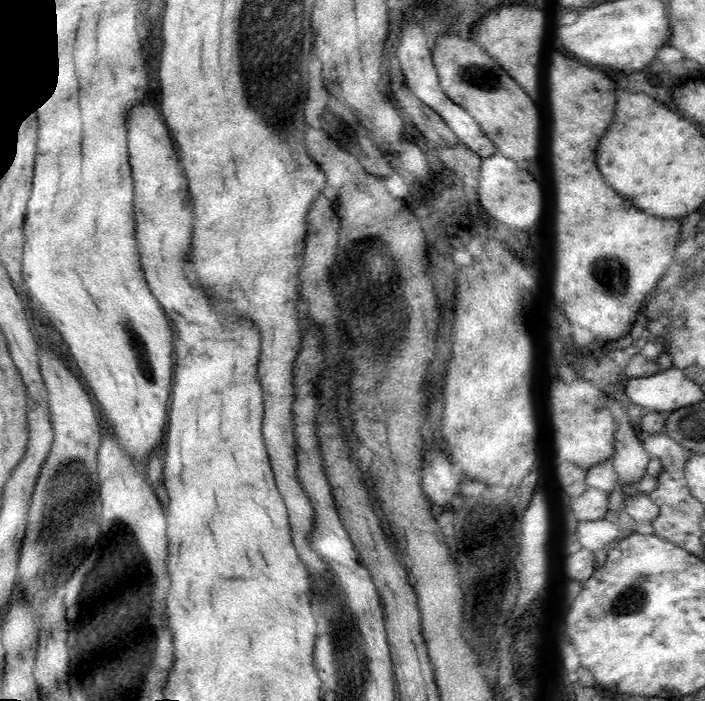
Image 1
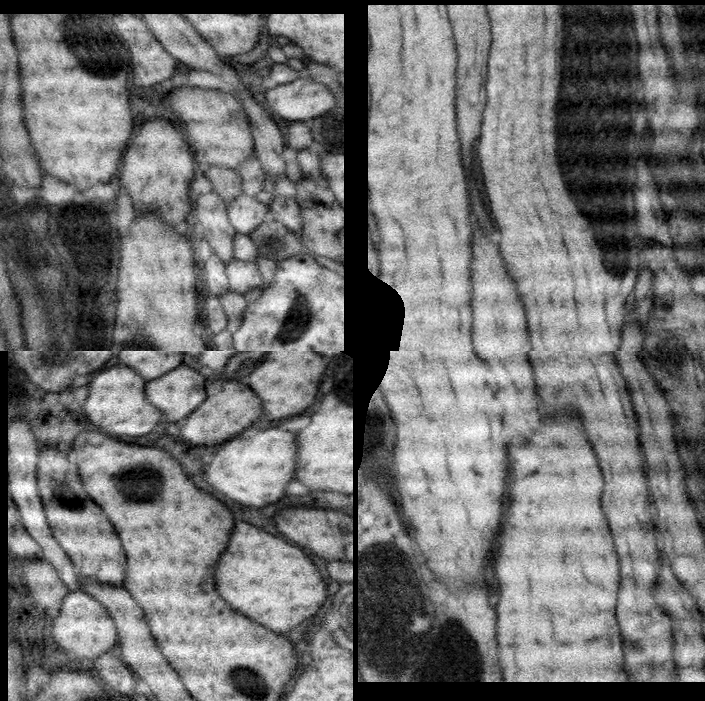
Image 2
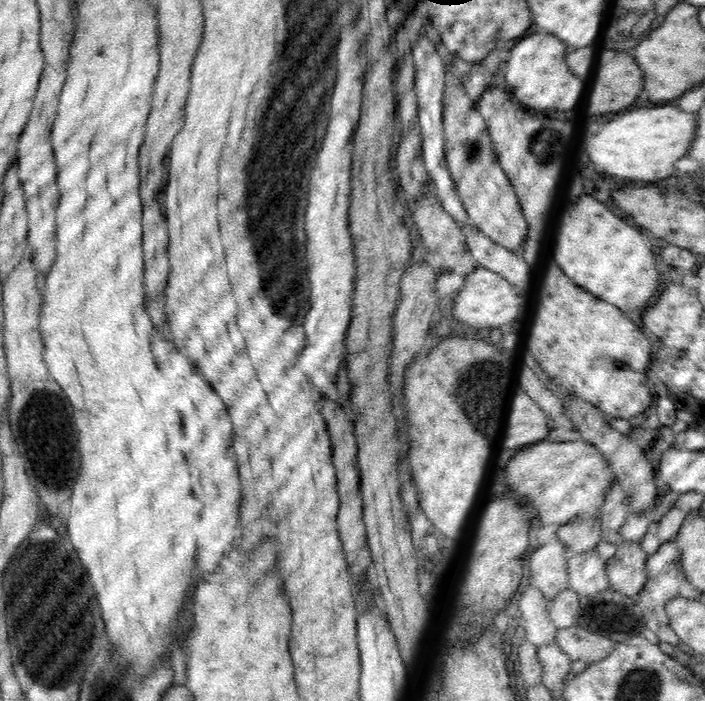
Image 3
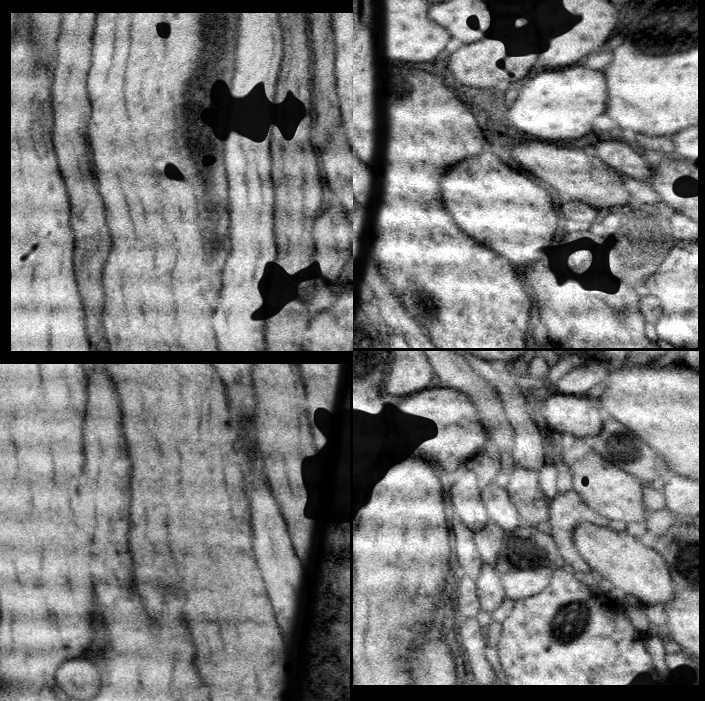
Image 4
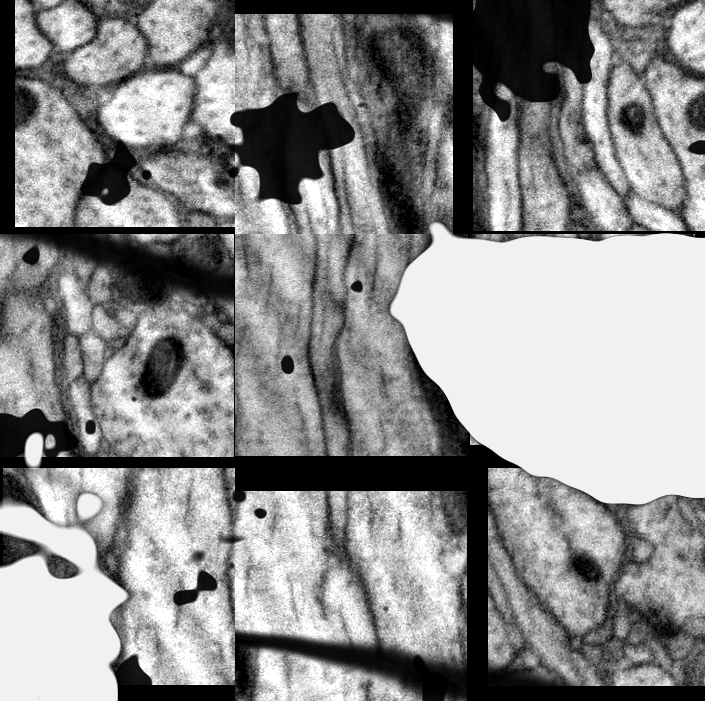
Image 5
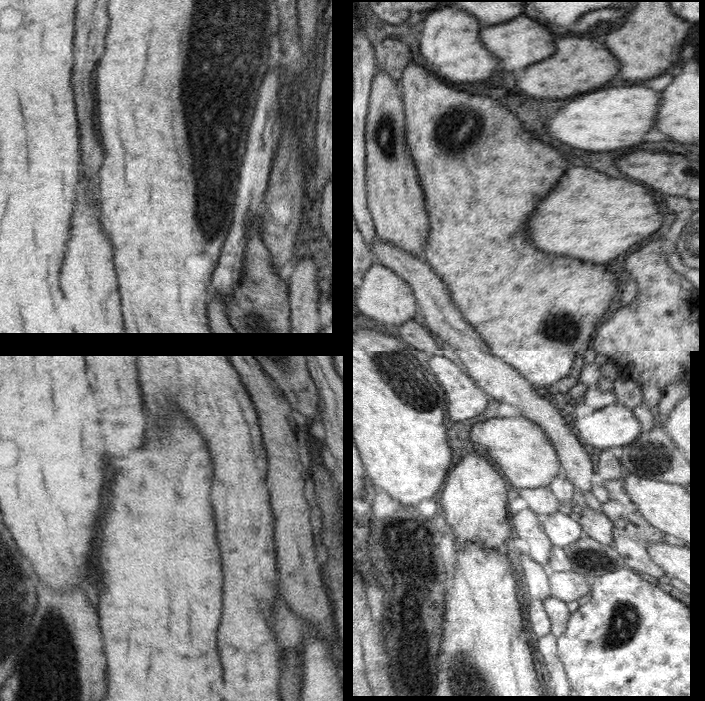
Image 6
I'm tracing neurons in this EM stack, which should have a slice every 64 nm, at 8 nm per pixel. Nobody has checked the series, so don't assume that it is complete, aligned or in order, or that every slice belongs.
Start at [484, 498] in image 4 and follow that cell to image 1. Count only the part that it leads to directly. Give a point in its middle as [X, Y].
[591, 506]

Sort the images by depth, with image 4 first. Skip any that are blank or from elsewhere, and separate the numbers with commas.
4, 3, 5, 6, 2, 1

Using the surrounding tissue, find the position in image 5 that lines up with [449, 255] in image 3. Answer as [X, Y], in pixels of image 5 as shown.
[604, 211]

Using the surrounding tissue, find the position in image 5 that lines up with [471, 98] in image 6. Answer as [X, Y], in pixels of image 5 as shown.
[26, 84]

